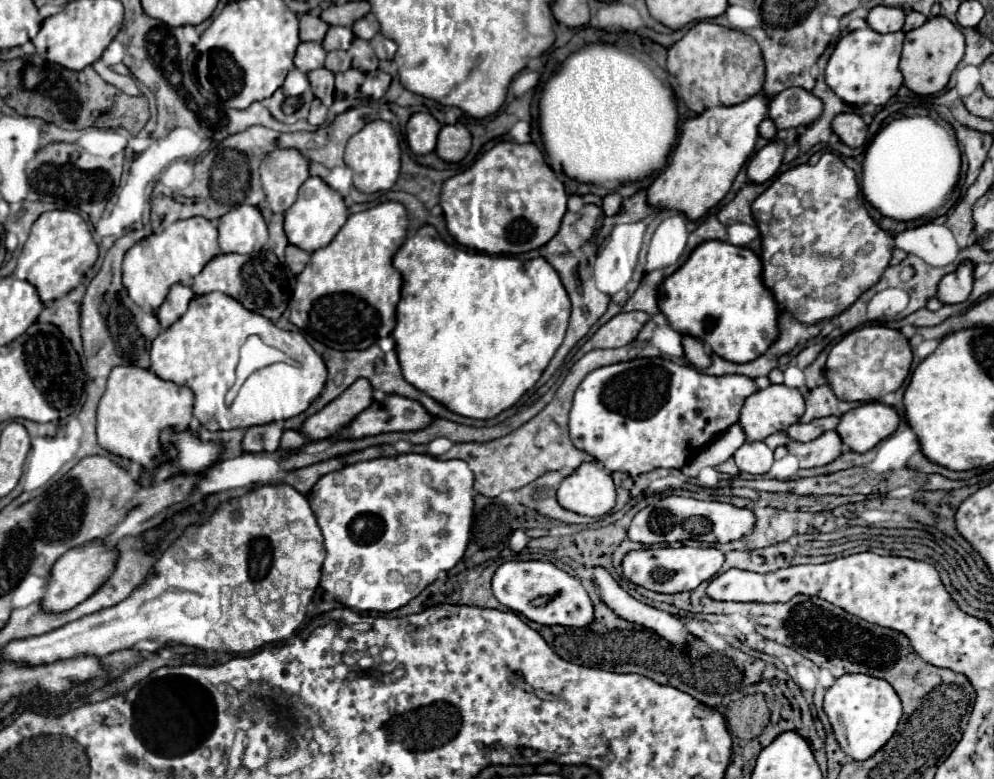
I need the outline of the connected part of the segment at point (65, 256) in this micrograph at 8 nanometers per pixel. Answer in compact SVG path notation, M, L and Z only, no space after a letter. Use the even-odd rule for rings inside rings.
M47 211L31 227L29 239L17 259L15 277L25 279L39 291L43 303L69 293L79 285L85 271L97 261L97 243L85 219L73 211Z

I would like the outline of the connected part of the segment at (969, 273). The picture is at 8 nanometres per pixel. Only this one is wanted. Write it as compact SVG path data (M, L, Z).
M963 261L953 273L945 275L939 283L937 297L941 303L953 305L953 303L963 303L971 291L973 291L973 263Z

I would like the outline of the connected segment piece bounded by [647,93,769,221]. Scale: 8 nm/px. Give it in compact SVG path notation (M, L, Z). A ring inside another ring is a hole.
M757 93L739 105L705 109L699 117L687 119L667 167L647 189L647 203L679 211L689 221L701 219L729 193L733 179L753 153L759 123L767 117L767 105L767 95Z

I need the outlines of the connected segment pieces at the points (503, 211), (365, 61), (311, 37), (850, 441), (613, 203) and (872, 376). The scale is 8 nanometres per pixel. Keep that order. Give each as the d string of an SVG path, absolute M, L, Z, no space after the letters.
M501 141L493 149L483 153L467 171L443 183L441 207L449 235L457 243L485 253L517 255L543 247L549 239L555 237L567 209L567 193L565 193L565 185L555 177L555 173L543 159L543 153L533 143L519 145L519 143Z
M353 39L349 55L353 57L353 67L363 71L363 73L371 73L377 69L377 57L373 53L373 47L363 41L363 39Z
M309 13L305 15L299 15L299 39L301 41L315 41L315 43L321 43L329 25L325 21L321 21L319 17L313 17Z
M863 403L847 411L835 431L851 451L865 453L889 437L897 425L899 415L893 407L883 403Z
M609 193L607 197L603 197L603 211L607 215L615 215L615 213L619 213L621 203L623 203L623 197L619 193Z
M865 325L833 345L825 365L825 377L841 401L877 401L903 385L911 361L913 353L901 331L883 325Z

